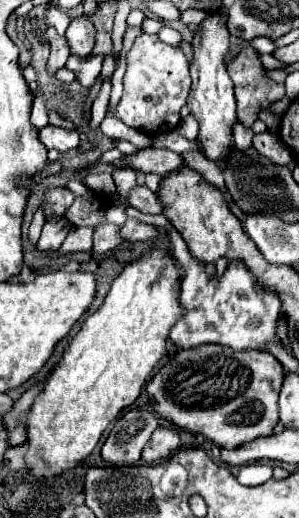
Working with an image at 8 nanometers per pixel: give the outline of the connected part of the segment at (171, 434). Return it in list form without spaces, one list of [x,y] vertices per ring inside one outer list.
[[[159,426],[159,428],[157,428],[157,434],[153,434],[153,438],[149,440],[149,446],[145,446],[141,458],[143,458],[145,462],[163,460],[163,458],[167,458],[173,450],[177,450],[179,446],[181,446],[179,432],[177,432],[175,428]]]

